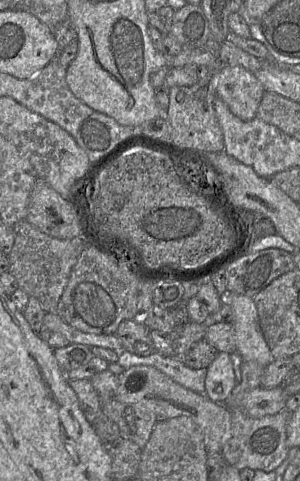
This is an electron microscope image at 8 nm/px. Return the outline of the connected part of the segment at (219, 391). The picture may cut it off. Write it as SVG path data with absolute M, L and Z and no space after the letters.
M218 352L207 368L206 396L215 403L224 404L236 384L230 354Z

